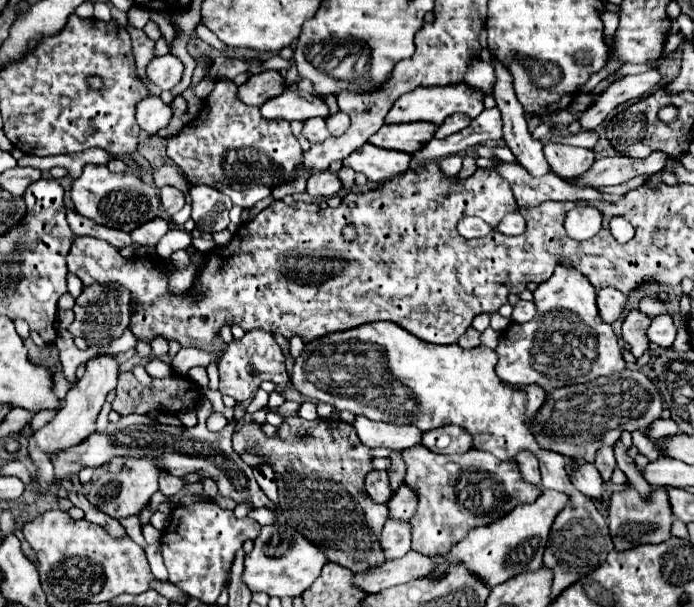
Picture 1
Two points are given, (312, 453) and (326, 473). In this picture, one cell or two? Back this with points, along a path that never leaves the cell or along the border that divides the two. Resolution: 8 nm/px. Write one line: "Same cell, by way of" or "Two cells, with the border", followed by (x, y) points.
Same cell, by way of (317, 466)

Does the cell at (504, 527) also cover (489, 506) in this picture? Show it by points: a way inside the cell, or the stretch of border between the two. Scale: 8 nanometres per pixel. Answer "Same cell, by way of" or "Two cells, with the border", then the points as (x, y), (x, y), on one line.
Two cells, with the border (464, 539), (471, 530), (496, 522), (499, 518), (509, 514), (511, 510), (516, 509), (517, 506), (535, 502)

